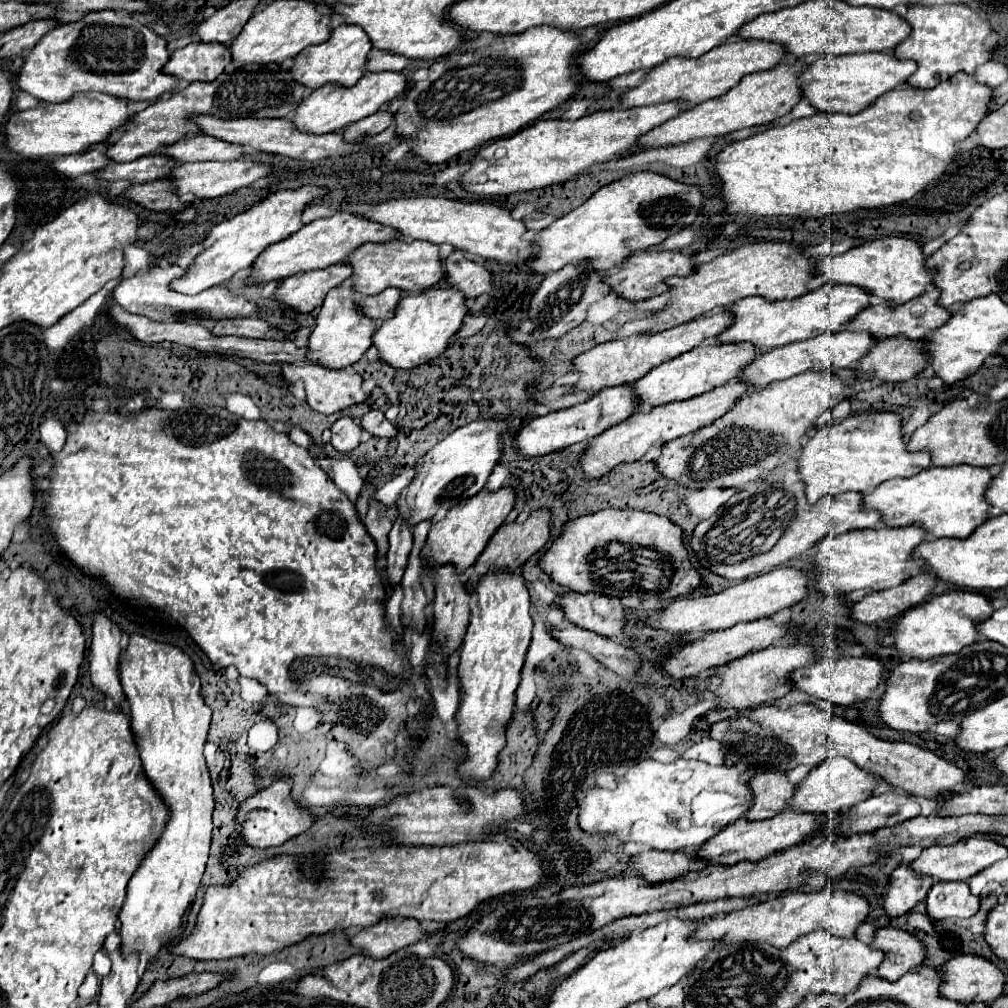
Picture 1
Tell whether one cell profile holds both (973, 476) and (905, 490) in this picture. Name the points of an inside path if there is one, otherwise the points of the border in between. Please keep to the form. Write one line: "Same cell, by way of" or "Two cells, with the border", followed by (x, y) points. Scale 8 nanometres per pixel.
Same cell, by way of (966, 480)

